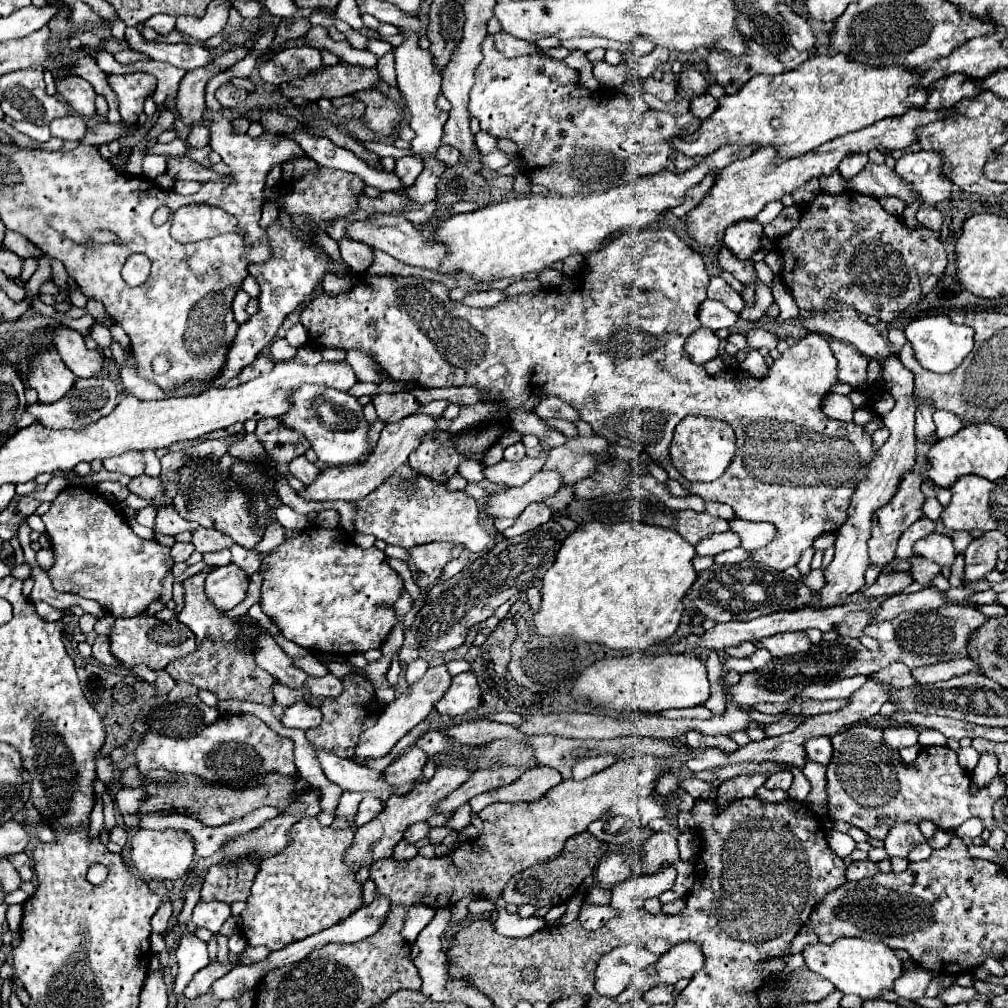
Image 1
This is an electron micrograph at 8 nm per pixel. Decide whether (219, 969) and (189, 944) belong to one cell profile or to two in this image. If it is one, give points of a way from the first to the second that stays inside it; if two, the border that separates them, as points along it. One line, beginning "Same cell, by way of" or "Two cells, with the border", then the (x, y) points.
Two cells, with the border (182, 995), (187, 984), (193, 979), (193, 976), (199, 970), (208, 966), (210, 962)

